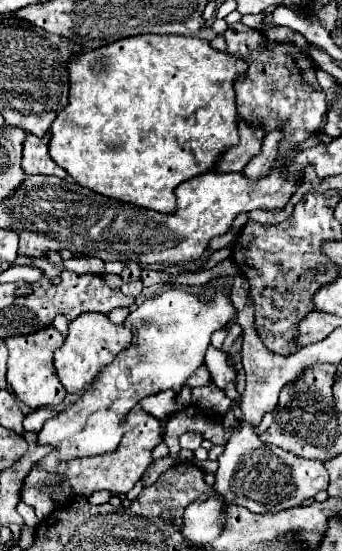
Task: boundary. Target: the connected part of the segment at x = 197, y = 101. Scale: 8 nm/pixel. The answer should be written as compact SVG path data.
M144 34L144 36L130 36L118 42L112 42L108 46L88 50L82 54L72 56L68 62L70 66L70 100L68 106L56 116L52 128L50 128L50 156L52 160L64 168L80 186L90 188L98 194L104 194L108 198L116 198L122 202L130 202L136 206L144 206L156 212L174 212L176 210L176 198L174 188L182 184L184 180L190 180L194 176L200 176L204 172L210 172L226 148L238 144L238 112L236 112L236 92L234 92L234 80L238 74L246 70L246 62L240 58L214 50L206 40L192 38L192 36L178 36L178 34Z

